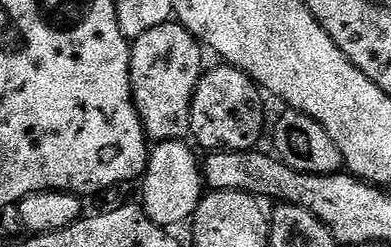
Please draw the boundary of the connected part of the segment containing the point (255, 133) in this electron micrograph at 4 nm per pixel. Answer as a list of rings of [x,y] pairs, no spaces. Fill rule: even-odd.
[[[221,63],[220,68],[209,67],[207,71],[201,75],[198,86],[196,87],[196,93],[192,96],[192,127],[190,129],[191,139],[196,139],[198,143],[204,147],[204,150],[211,150],[214,152],[251,152],[257,147],[256,144],[260,140],[260,135],[265,135],[266,124],[264,128],[264,100],[265,97],[262,95],[261,89],[252,81],[248,75],[244,72],[239,72],[237,68],[233,68],[231,64]]]

